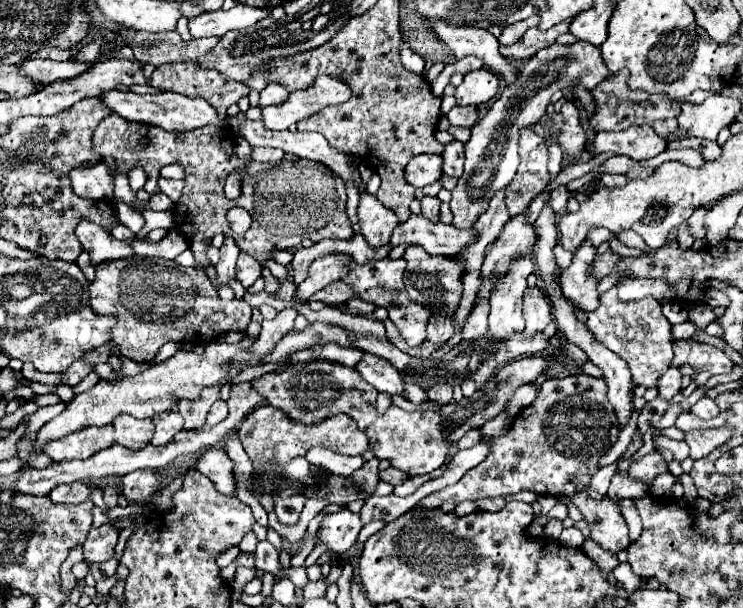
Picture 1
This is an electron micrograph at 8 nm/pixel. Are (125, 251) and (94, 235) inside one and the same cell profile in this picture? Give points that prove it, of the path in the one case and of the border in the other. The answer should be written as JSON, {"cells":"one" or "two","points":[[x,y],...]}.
{"cells":"one","points":[[109,250]]}

